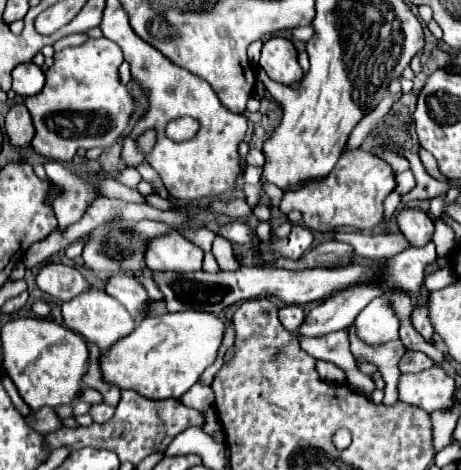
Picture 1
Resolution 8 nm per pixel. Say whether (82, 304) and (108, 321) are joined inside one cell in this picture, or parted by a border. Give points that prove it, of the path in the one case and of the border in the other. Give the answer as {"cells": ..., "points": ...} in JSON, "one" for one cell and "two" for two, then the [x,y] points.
{"cells":"one","points":[[93,317]]}

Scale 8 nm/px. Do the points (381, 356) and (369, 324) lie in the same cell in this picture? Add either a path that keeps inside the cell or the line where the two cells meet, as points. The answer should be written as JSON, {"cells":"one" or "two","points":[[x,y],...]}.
{"cells":"two","points":[[353,326],[356,336],[358,337],[358,340],[360,342],[363,342],[366,346],[378,347],[389,343],[389,341],[400,340]]}

